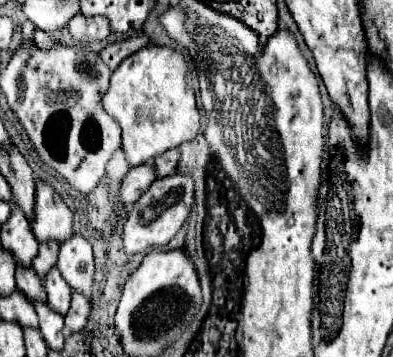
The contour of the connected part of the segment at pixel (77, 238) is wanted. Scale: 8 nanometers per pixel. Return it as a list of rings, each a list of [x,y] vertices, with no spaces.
[[[75,232],[71,240],[65,240],[63,244],[59,244],[57,268],[61,270],[63,278],[71,288],[91,298],[93,250],[91,250],[91,244],[79,232]]]

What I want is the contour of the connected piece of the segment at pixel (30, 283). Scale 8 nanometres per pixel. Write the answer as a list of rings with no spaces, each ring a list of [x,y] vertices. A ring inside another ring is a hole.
[[[17,268],[15,278],[17,278],[17,286],[19,286],[19,290],[23,290],[25,296],[27,296],[31,302],[33,302],[33,298],[45,302],[47,296],[45,296],[43,282],[41,282],[41,278],[35,274],[33,268]]]

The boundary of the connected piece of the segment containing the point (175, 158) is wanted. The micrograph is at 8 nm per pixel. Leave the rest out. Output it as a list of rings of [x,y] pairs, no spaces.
[[[171,148],[159,156],[155,156],[155,168],[157,168],[157,176],[169,176],[169,174],[175,174],[177,170],[177,164],[179,164],[179,158],[181,158],[181,152],[179,148]]]

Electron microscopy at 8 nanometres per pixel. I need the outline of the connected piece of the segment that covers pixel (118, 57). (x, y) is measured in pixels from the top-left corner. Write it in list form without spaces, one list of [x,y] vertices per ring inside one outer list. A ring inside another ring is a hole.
[[[139,34],[139,36],[131,36],[127,40],[121,40],[121,42],[113,42],[113,44],[107,44],[107,48],[103,48],[99,52],[99,56],[103,58],[103,62],[115,70],[127,56],[131,56],[133,52],[141,50],[143,46],[147,46],[151,40],[145,36],[145,34]]]

